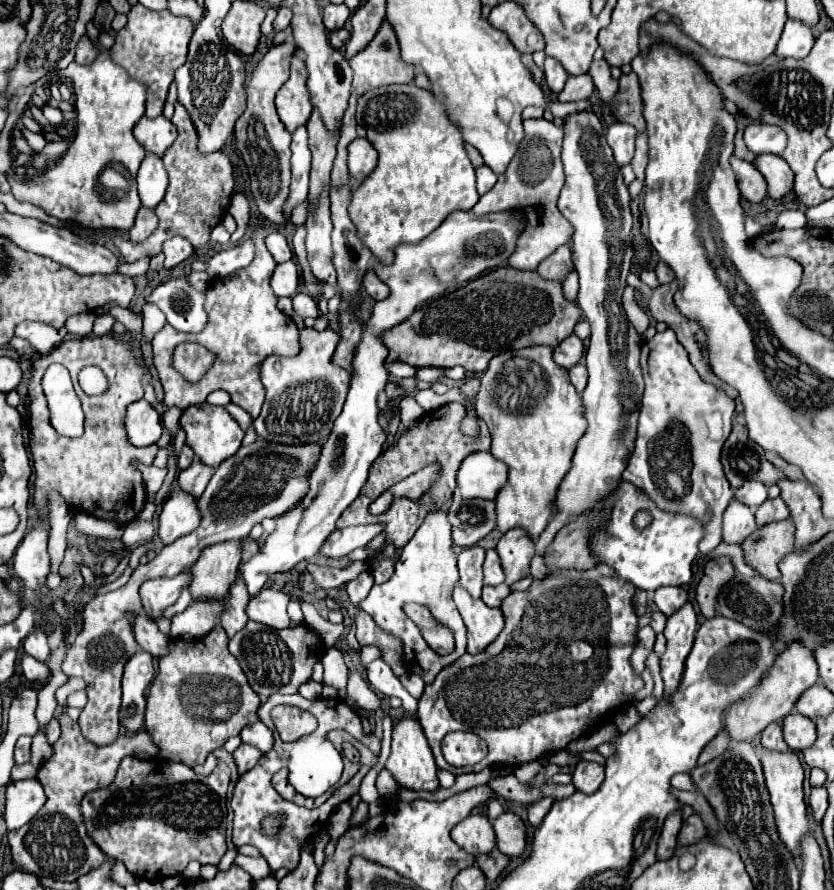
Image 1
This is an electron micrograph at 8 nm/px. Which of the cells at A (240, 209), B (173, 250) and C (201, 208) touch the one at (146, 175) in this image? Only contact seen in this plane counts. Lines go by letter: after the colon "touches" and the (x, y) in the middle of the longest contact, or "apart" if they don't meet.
A: apart
B: apart
C: touches (167, 183)

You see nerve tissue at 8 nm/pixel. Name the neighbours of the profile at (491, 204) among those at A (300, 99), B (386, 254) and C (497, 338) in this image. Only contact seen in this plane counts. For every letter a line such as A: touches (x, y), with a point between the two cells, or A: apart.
A: apart
B: touches (476, 202)
C: touches (520, 268)

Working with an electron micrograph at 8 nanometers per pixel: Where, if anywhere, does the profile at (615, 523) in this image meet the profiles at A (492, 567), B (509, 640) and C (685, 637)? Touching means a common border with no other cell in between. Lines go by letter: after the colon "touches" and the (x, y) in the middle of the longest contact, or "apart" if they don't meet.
A: apart
B: touches (616, 574)
C: apart

